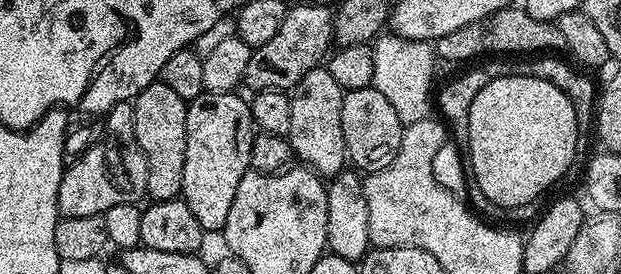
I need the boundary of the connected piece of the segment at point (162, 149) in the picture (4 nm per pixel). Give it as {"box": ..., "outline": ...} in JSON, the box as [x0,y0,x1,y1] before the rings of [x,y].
{"box":[133,81,188,200],"outline":[[[162,81],[151,83],[133,100],[137,145],[141,145],[141,153],[145,153],[147,195],[152,200],[177,199],[182,196],[185,177],[187,105],[188,100],[177,97],[177,93],[173,93],[173,89],[169,89],[169,85],[165,85]]]}

